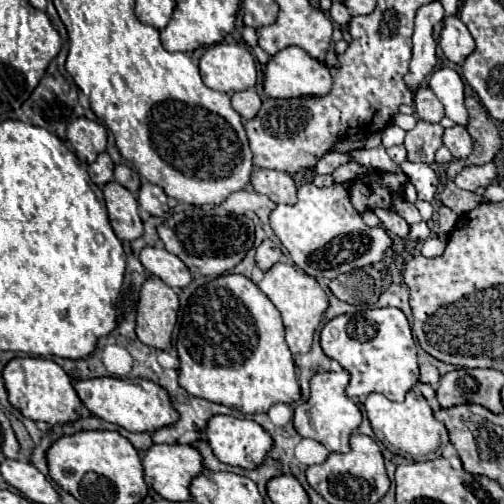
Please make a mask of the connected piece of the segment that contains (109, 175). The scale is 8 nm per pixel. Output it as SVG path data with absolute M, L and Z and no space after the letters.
M108 153L98 155L98 159L88 167L88 175L98 187L102 187L102 185L106 185L108 181L114 179L114 163L108 157Z

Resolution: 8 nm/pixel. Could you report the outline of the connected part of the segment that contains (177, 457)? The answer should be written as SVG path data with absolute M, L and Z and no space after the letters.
M152 445L144 457L142 457L142 467L144 467L144 479L148 487L152 487L158 495L162 495L168 501L190 501L190 481L202 471L202 455L190 447L190 445Z

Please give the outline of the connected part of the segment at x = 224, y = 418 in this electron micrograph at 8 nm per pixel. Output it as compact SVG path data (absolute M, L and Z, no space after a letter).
M214 415L214 417L208 419L206 441L212 447L218 461L222 461L226 465L236 465L236 467L242 467L242 469L258 467L264 461L264 457L270 453L272 443L274 443L272 437L258 423L254 423L250 419L228 417L228 415Z

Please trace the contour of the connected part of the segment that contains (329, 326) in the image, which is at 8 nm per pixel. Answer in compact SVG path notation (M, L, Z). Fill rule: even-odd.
M396 307L366 309L330 319L320 331L320 347L350 373L346 387L348 397L382 393L390 401L402 401L418 381L416 343L406 315Z

